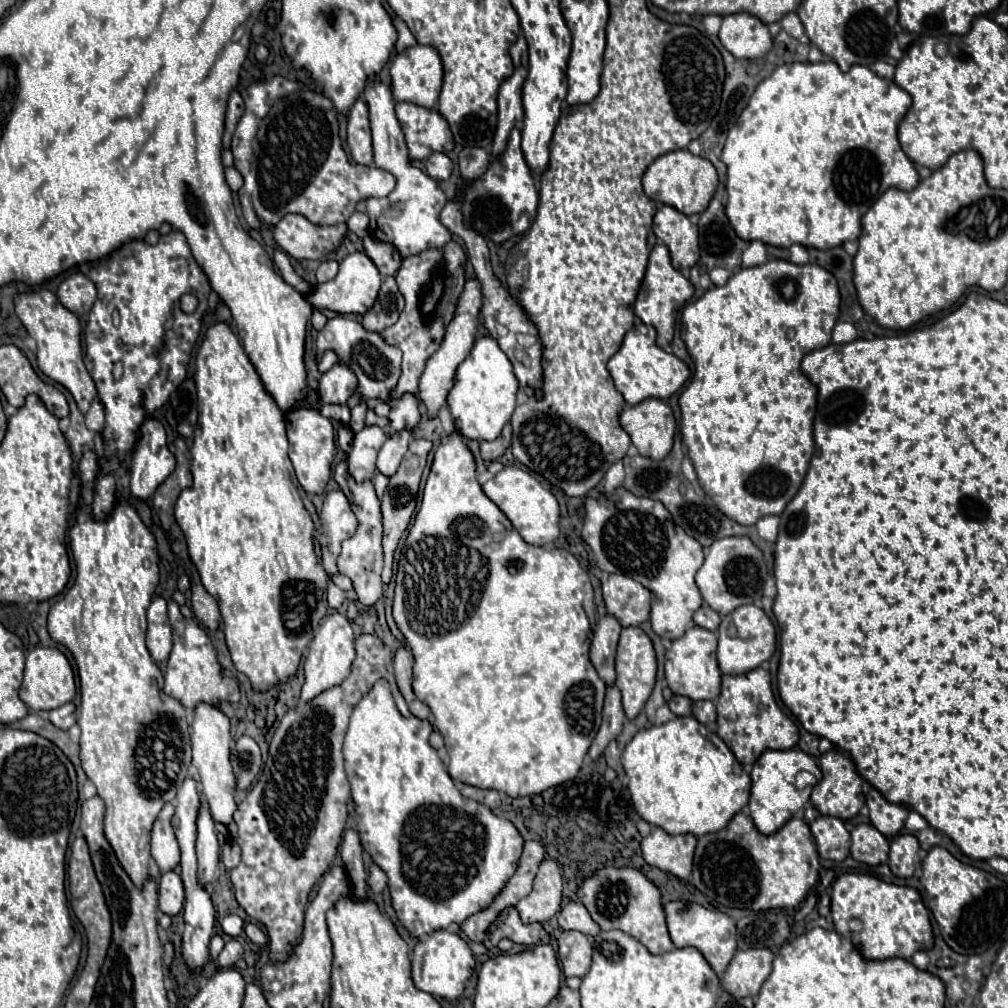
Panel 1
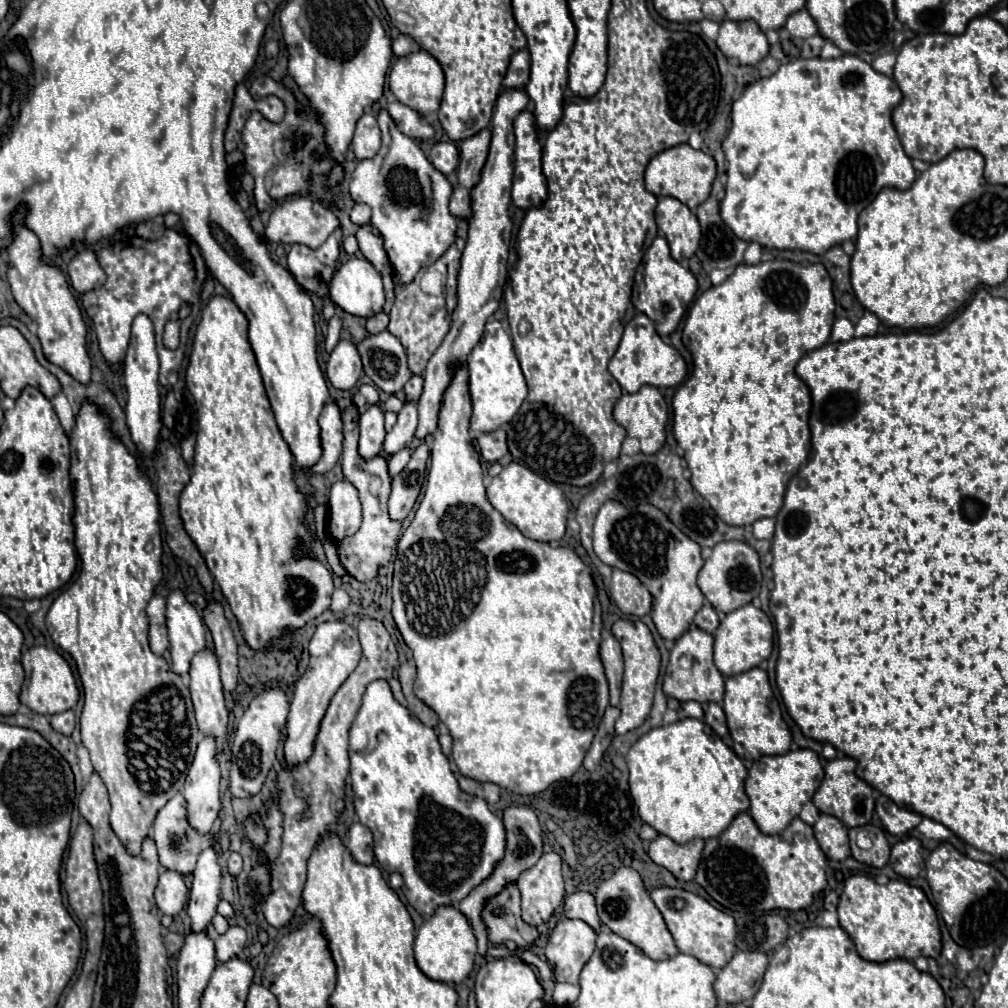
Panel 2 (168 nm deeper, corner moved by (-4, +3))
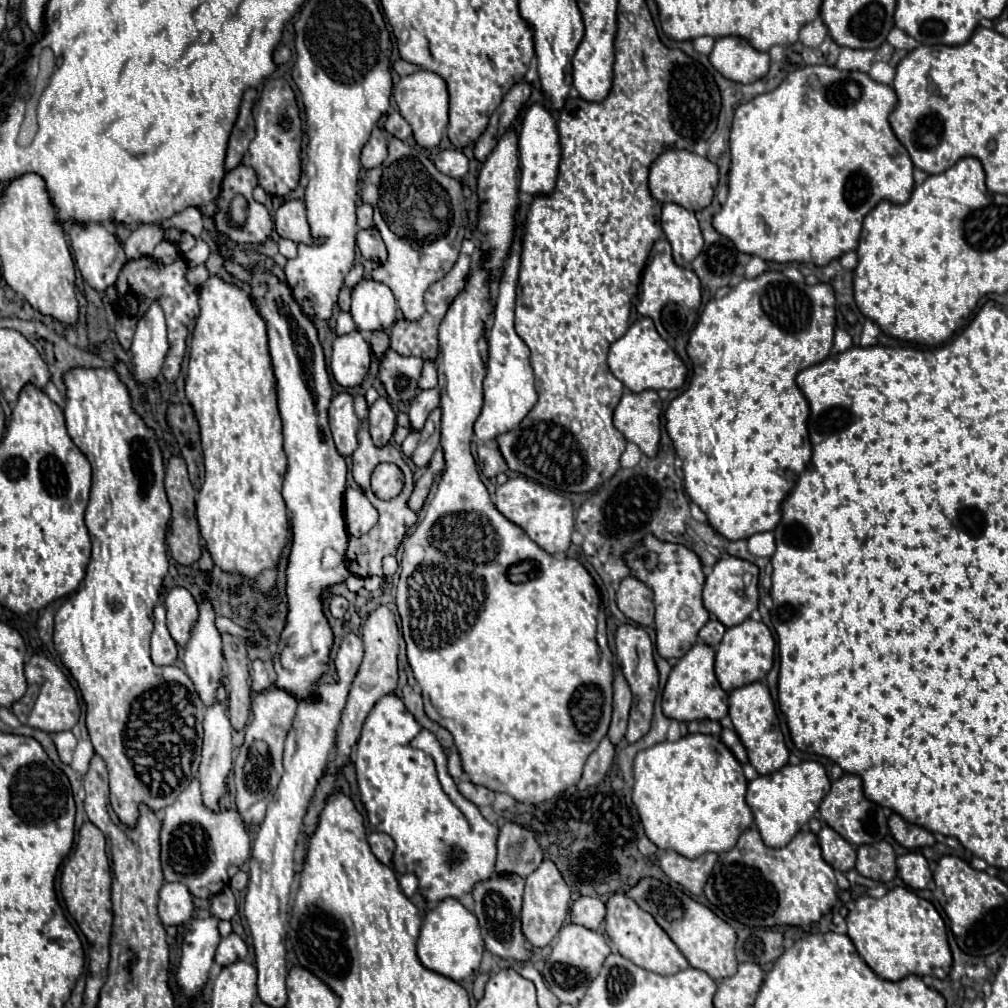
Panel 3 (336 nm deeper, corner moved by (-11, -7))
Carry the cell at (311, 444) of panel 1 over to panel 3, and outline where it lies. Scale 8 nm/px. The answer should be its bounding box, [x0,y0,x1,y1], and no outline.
[329,392,359,456]

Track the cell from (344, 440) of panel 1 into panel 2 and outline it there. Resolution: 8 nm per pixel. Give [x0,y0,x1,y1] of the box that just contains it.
[338,404,402,582]

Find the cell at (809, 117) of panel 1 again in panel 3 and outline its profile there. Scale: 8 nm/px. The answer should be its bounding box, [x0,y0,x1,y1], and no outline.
[711,66,913,266]

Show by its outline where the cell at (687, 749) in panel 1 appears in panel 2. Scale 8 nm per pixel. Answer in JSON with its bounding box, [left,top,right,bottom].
[626,718,750,844]

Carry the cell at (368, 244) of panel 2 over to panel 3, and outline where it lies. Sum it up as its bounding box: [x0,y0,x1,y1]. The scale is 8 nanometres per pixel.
[357,228,387,264]

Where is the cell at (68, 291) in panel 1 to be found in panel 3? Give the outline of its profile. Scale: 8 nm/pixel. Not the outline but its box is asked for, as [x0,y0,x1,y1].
[69,222,127,292]

